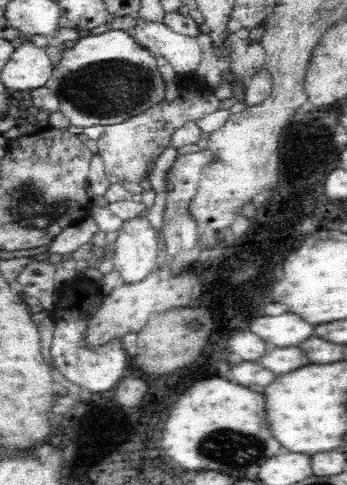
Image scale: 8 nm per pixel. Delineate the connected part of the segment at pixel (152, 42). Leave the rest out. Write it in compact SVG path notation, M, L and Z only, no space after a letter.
M140 18L137 26L126 31L138 45L157 59L164 57L177 74L190 74L202 61L202 47L192 36L183 36L168 29L164 22L148 22Z

